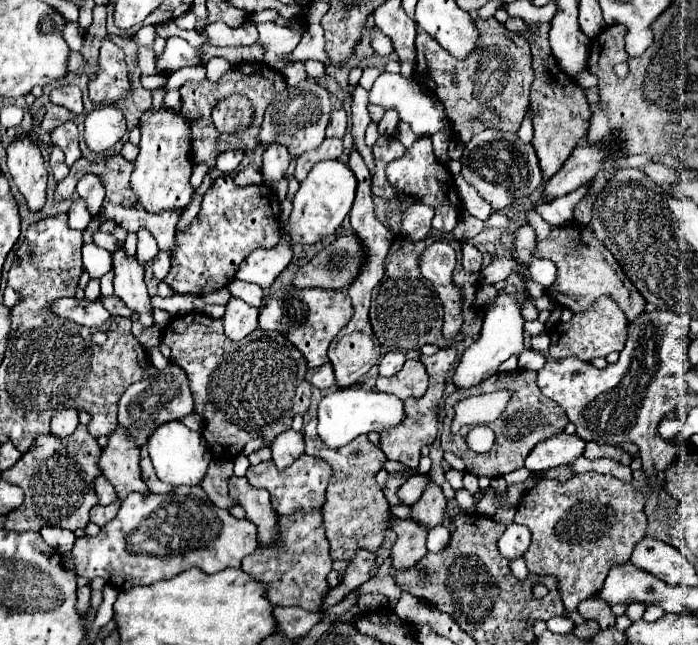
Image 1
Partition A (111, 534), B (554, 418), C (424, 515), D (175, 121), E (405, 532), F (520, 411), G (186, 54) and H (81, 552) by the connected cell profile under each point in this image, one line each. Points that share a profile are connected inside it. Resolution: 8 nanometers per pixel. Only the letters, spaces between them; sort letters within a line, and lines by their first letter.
A H
B F
C
D
E
G

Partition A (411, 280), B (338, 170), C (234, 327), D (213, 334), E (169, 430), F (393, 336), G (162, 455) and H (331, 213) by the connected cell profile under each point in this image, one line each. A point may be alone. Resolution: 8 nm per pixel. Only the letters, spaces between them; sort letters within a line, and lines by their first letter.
A F
B H
C
D
E G

